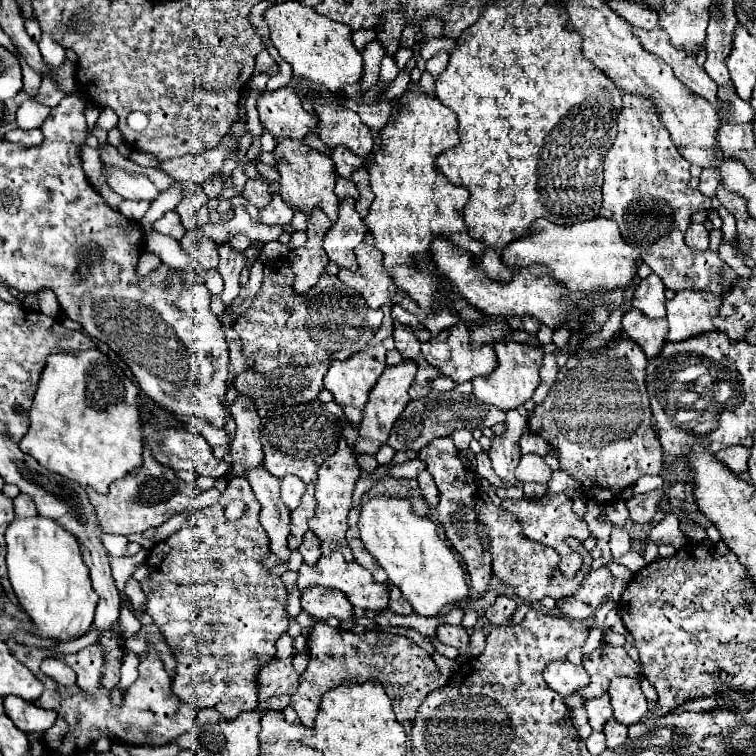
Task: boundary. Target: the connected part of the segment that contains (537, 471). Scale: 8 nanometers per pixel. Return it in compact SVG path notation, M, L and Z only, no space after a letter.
M524 454L520 458L520 464L516 466L515 477L518 482L538 482L538 484L548 484L552 478L550 466L544 462L542 456L536 454Z

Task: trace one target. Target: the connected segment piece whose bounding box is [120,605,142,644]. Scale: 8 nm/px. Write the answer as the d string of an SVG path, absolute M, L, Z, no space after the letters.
M121 605L120 626L123 630L121 639L124 644L128 638L130 638L133 634L136 634L140 630L142 624L126 606Z

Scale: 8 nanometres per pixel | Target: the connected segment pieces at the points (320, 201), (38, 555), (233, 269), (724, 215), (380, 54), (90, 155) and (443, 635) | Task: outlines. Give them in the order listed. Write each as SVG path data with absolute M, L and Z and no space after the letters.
M288 138L278 140L274 156L276 156L276 170L280 172L280 194L286 200L286 204L306 214L306 218L310 218L314 208L320 208L332 222L336 222L340 200L334 194L334 184L336 184L334 162L330 162L328 156L312 150L310 146L302 142L292 142Z
M34 516L34 518L22 518L14 520L8 530L6 530L6 544L8 544L8 554L6 554L6 564L8 564L8 578L12 584L14 594L18 596L18 602L22 610L28 614L32 622L32 630L48 640L56 642L68 642L84 636L94 622L94 612L98 604L98 594L92 588L92 580L88 574L88 566L82 560L80 552L80 542L76 540L74 534L58 526L50 518Z
M230 246L220 248L220 262L218 262L218 272L224 280L224 290L220 294L222 302L226 306L232 304L232 300L238 296L240 290L240 272L246 266L244 252L236 252Z
M720 206L717 211L723 222L721 229L723 238L732 245L737 242L735 219L723 206Z
M378 40L370 42L364 50L362 50L362 56L364 56L364 76L362 76L362 84L360 84L360 90L366 92L370 86L374 86L378 82L378 76L380 76L380 60L384 58L384 48Z
M82 146L82 160L84 160L84 170L88 174L88 180L94 184L94 188L98 188L96 182L100 178L100 170L102 170L100 168L102 162L100 162L98 150L96 148L90 148L90 146Z
M448 624L438 626L438 640L442 644L458 648L460 652L466 652L470 648L470 638L462 626L448 626Z

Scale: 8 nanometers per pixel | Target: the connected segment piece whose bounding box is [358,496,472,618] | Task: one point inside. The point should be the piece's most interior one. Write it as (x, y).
(417, 562)

